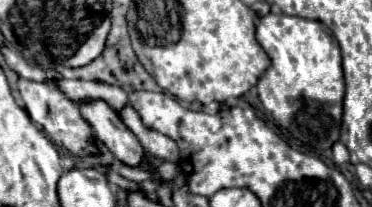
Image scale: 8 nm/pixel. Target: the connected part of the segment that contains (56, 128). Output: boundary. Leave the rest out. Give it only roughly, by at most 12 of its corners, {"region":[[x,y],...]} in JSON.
{"region":[[18,78],[28,116],[72,154],[88,156],[92,128],[54,82]]}

